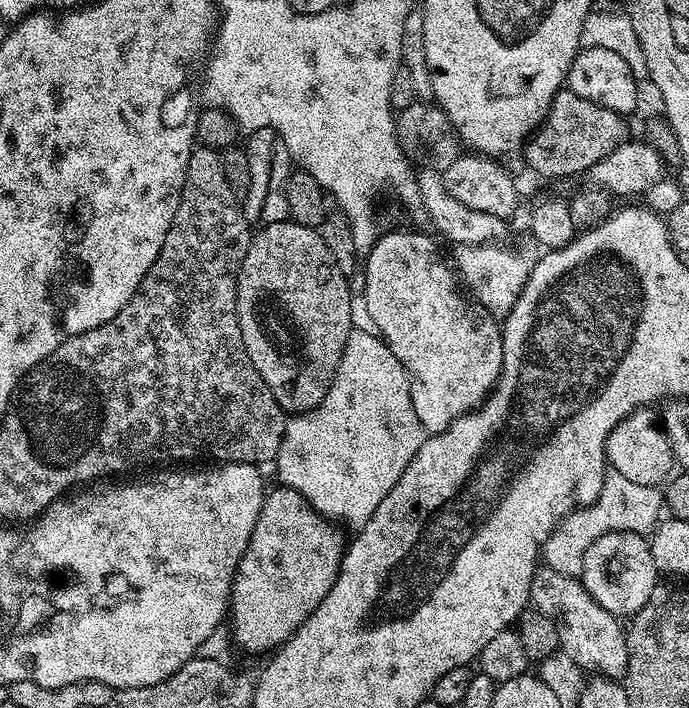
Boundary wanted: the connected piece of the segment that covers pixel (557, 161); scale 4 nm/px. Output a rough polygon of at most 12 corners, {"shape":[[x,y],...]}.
{"shape":[[565,86],[522,157],[540,176],[587,173],[629,139],[621,113]]}

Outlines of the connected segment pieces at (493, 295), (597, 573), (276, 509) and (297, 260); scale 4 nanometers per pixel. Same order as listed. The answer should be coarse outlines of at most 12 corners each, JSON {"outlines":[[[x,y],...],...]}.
{"outlines":[[[457,244],[475,303],[508,316],[538,259],[528,248]],[[602,534],[582,583],[602,606],[635,614],[658,583],[652,545]],[[293,488],[264,498],[232,579],[244,652],[283,646],[346,536]],[[291,219],[253,235],[242,342],[285,413],[326,398],[346,273]]]}

